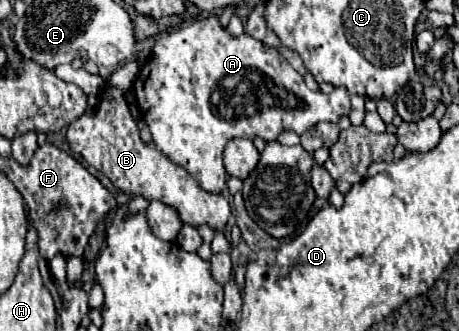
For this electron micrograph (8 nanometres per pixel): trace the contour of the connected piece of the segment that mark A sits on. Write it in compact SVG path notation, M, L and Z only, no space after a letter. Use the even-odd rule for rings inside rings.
M217 16L197 20L187 28L159 36L153 46L153 58L145 66L143 74L147 72L149 76L143 82L143 90L137 94L137 100L143 110L143 118L151 128L155 146L169 156L169 160L187 168L207 192L215 194L223 192L227 186L223 148L231 138L261 136L269 142L277 140L283 130L303 134L319 122L339 122L339 118L349 114L349 90L335 88L331 94L309 90L303 76L277 52L277 48L269 48L247 34L237 38L229 36L229 32L219 26ZM239 104L245 106L245 112L235 114L235 106Z

